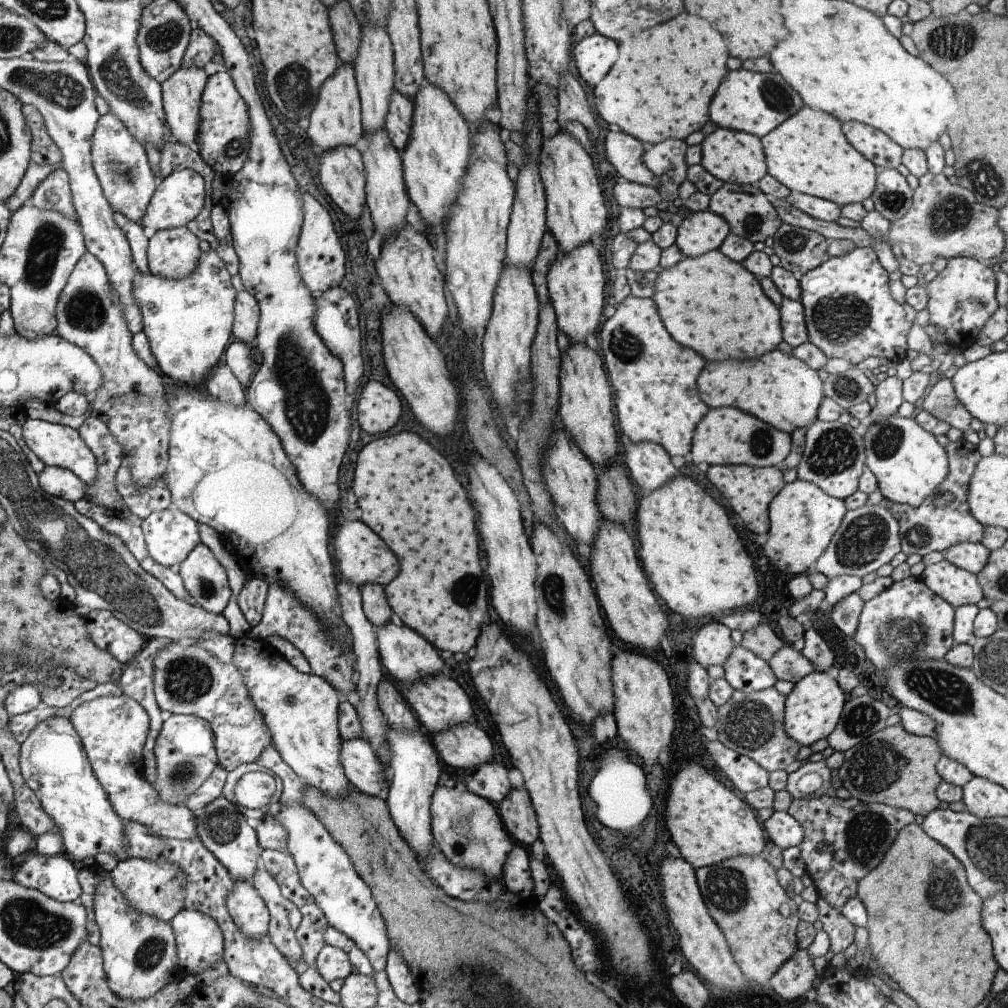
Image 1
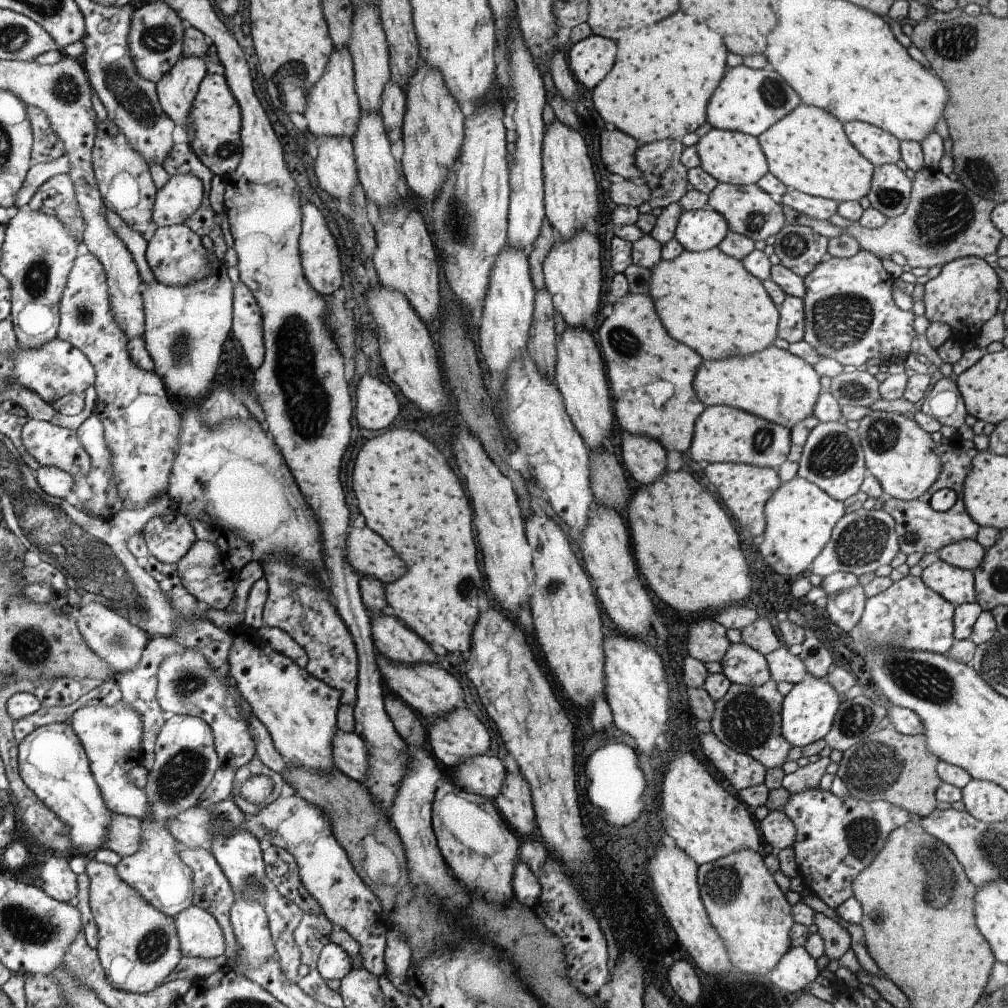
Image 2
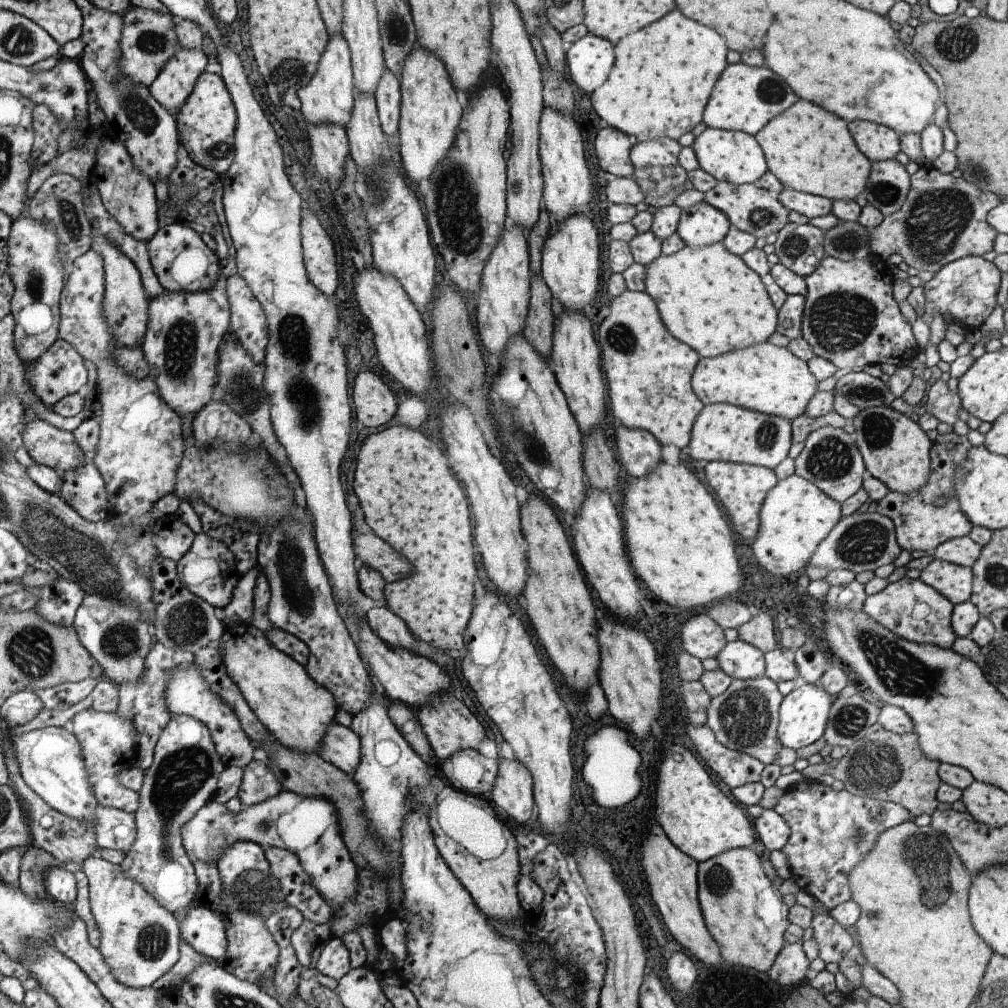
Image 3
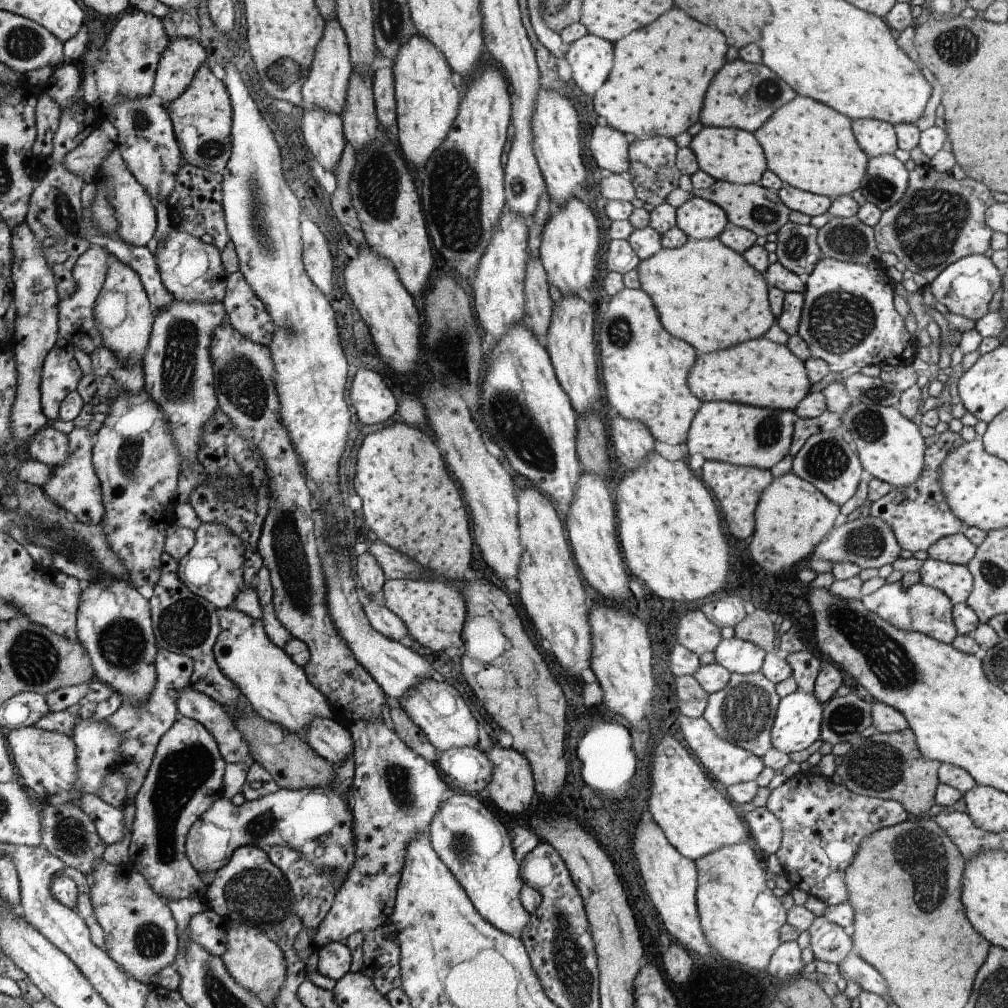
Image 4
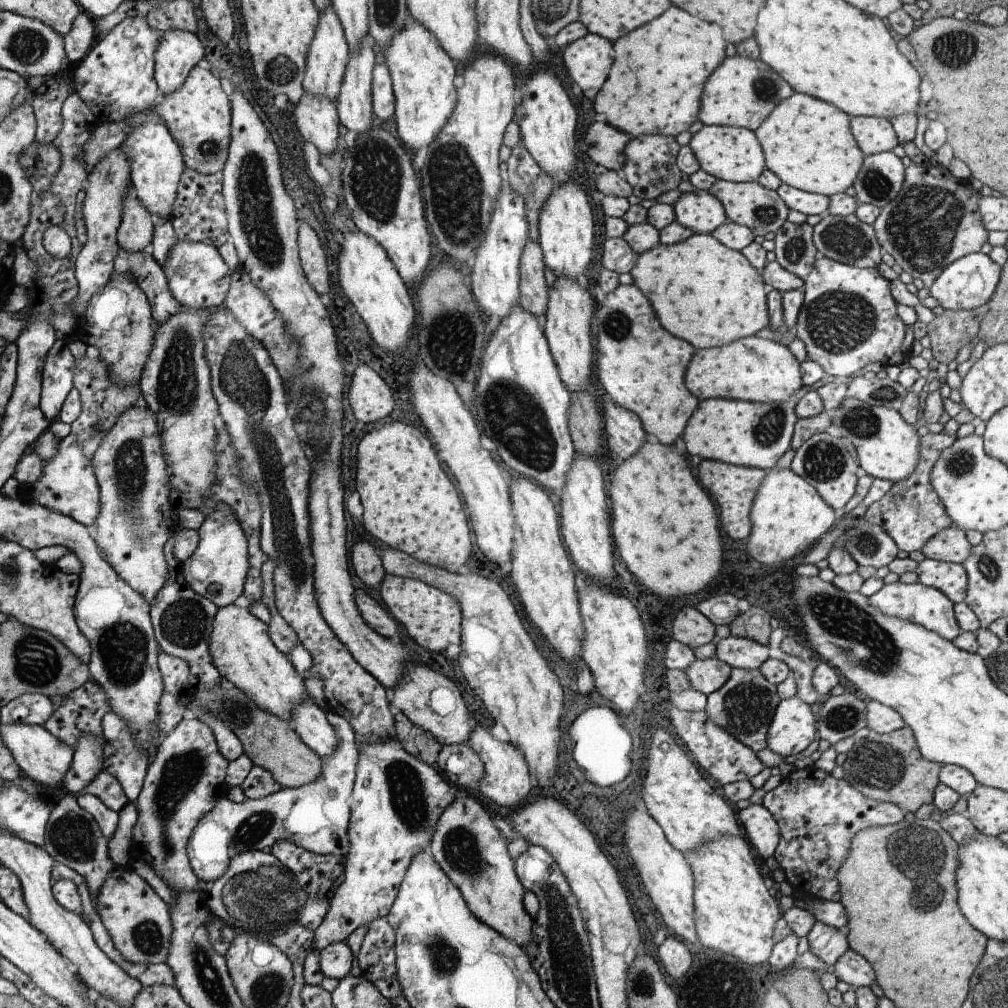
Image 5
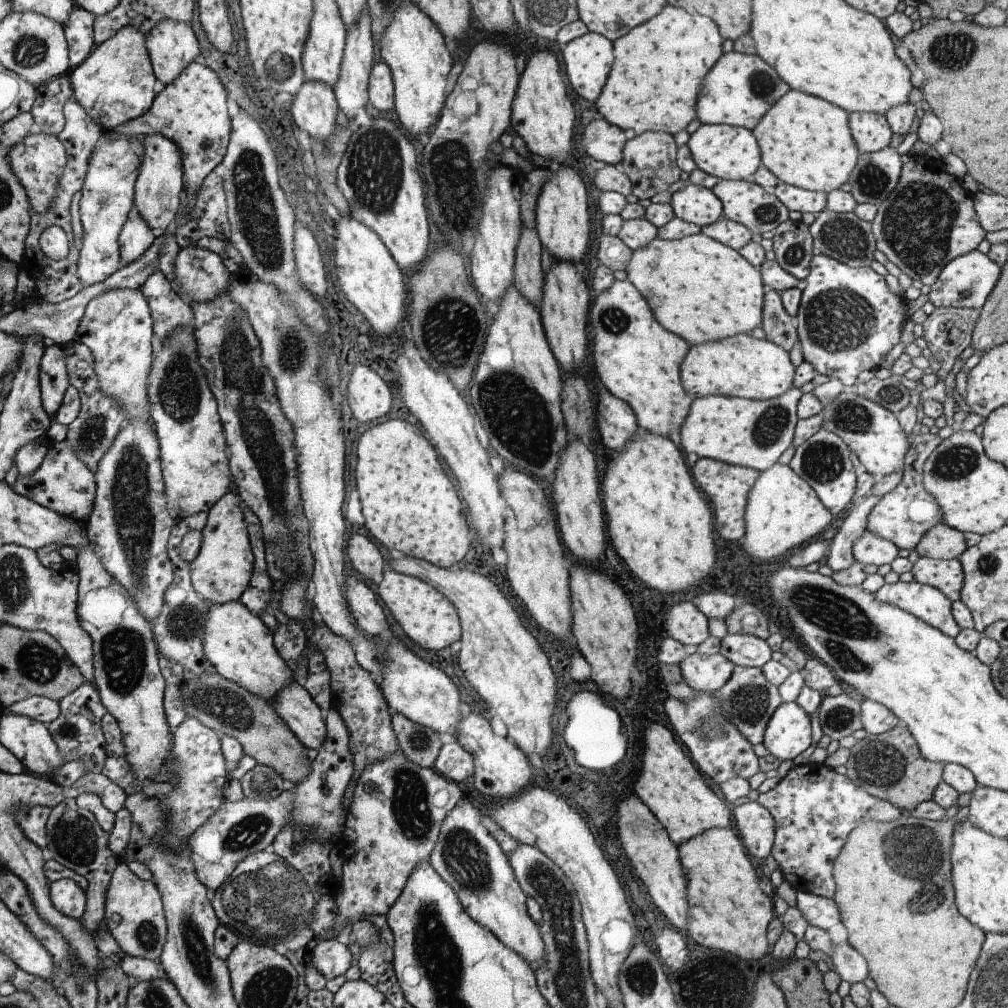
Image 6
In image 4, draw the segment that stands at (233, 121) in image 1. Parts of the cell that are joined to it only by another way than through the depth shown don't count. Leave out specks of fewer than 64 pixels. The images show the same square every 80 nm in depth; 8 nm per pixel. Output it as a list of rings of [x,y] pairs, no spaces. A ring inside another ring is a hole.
[[[202,65],[190,81],[188,89],[166,107],[186,162],[213,173],[221,173],[230,160],[233,99],[230,98],[226,83],[226,80],[214,74],[214,70]]]

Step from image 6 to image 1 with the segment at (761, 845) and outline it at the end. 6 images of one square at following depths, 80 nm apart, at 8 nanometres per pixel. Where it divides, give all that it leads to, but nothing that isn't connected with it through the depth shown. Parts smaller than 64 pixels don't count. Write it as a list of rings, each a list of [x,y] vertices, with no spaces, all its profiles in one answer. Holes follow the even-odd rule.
[[[774,811],[770,818],[762,822],[762,826],[770,840],[784,849],[798,846],[805,835],[802,825],[788,811]]]

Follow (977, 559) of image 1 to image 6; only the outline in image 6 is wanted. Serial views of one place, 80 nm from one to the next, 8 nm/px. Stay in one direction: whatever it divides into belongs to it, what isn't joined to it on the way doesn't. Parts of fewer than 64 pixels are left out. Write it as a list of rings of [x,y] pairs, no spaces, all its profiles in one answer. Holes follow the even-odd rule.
[[[940,522],[925,532],[914,550],[921,557],[930,559],[957,559],[968,547],[965,535],[950,525]]]

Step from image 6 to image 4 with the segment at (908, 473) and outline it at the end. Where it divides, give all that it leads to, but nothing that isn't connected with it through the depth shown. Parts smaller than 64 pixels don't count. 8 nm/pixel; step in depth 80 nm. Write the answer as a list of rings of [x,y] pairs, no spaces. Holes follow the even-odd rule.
[[[950,430],[925,438],[927,447],[924,457],[924,470],[920,473],[916,482],[906,486],[893,487],[886,496],[879,498],[871,504],[868,516],[879,518],[886,522],[893,530],[897,543],[901,550],[928,550],[934,541],[939,538],[964,532],[965,526],[962,521],[952,514],[939,485],[939,466],[946,455],[961,445],[964,440],[960,433]]]

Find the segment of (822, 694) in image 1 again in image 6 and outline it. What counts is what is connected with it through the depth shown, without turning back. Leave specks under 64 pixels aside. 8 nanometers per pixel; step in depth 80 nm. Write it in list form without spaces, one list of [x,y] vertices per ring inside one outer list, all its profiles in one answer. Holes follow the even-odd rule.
[[[795,702],[782,703],[770,717],[763,744],[780,760],[794,760],[811,742],[810,717]]]

